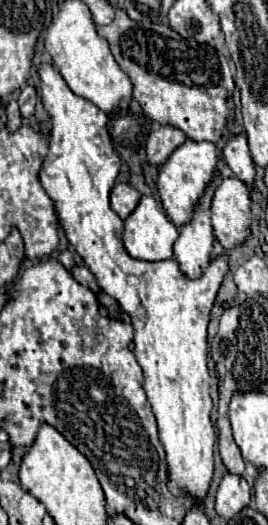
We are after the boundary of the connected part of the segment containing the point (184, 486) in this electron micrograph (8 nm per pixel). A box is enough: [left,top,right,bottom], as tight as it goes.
[39,64,229,504]

